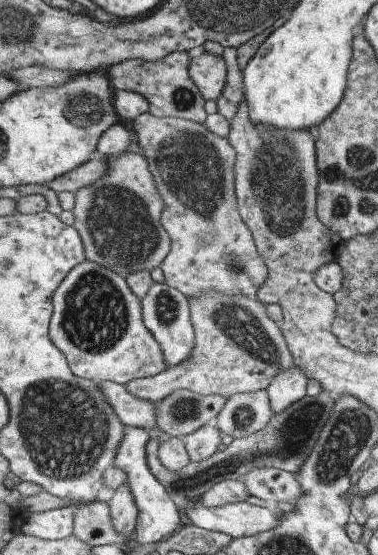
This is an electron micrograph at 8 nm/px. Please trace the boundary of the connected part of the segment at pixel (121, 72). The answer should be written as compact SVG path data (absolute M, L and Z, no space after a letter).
M177 51L158 61L132 59L120 62L108 70L108 78L115 91L140 92L149 102L150 114L156 118L176 117L204 124L209 116L204 108L207 100L190 75L191 64L188 52Z

